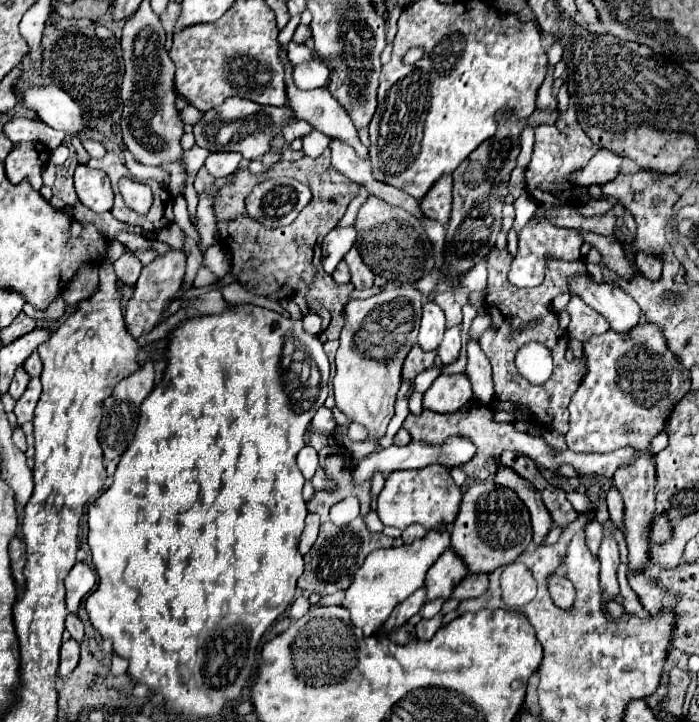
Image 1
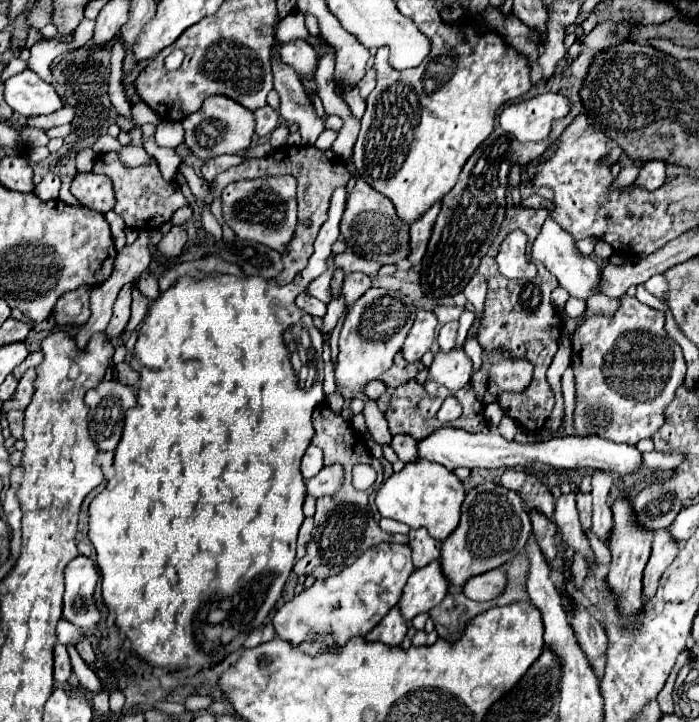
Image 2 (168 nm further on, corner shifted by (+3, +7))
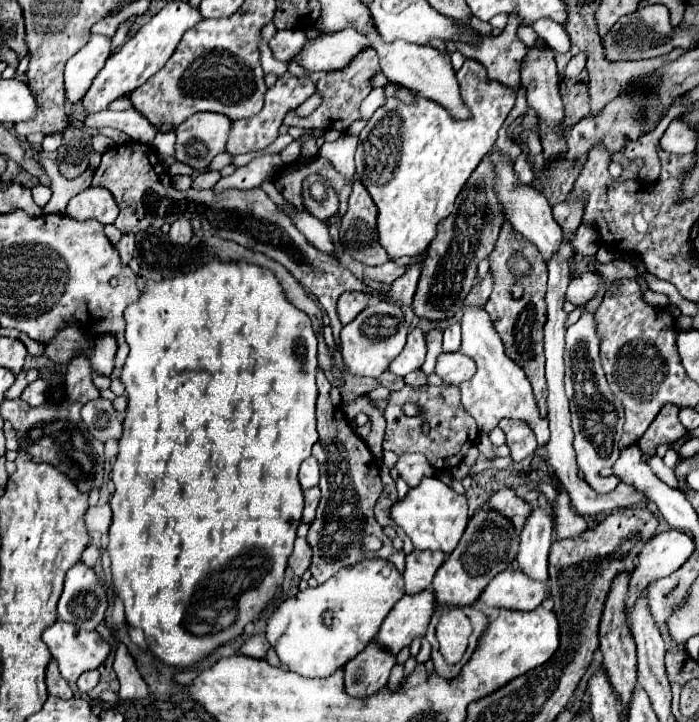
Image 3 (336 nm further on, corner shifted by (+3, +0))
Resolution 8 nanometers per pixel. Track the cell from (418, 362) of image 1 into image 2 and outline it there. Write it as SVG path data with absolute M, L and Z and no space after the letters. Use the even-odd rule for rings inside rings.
M399 352L395 356L393 366L389 368L389 372L385 372L385 376L381 376L381 380L389 386L389 388L399 388L403 384L407 384L411 378L415 378L421 370L423 370L423 362L407 362L403 358L403 354Z

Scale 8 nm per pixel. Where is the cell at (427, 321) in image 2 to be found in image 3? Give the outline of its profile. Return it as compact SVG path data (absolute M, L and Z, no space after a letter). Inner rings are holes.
M413 329L407 335L407 343L405 349L401 351L399 357L393 359L393 363L389 365L389 371L393 371L399 377L405 377L407 373L419 369L425 361L425 353L427 353L427 343L425 343L425 335L419 329Z

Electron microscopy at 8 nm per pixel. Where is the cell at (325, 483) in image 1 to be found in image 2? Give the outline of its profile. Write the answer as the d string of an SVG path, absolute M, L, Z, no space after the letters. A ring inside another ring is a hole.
M333 464L333 466L323 466L317 476L313 476L307 482L307 492L315 498L321 496L331 496L331 492L337 492L343 484L343 466Z

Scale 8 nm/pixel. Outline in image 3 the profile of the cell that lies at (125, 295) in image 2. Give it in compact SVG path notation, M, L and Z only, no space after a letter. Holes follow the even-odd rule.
M113 335L99 337L95 341L95 353L91 357L91 369L93 369L93 373L109 377L113 373L115 351L117 351L117 341L115 341Z

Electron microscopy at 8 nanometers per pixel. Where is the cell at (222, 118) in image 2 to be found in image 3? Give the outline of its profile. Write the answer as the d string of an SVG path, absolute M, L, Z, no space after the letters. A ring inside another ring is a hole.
M191 115L175 129L175 159L197 171L203 171L217 153L225 151L229 127L231 121L225 119L225 115Z

